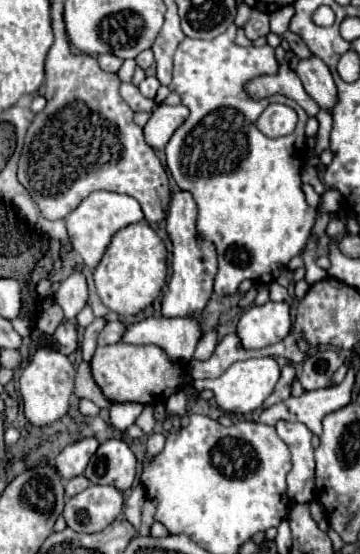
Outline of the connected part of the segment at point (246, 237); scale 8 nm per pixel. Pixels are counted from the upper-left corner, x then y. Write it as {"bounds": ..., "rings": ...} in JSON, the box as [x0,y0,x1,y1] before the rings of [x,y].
{"bounds":[166,25,316,295],"rings":[[[230,25],[222,35],[214,37],[212,41],[186,37],[174,53],[174,79],[168,87],[170,91],[182,97],[182,105],[190,109],[190,115],[182,123],[182,127],[176,129],[176,133],[166,145],[166,165],[176,185],[182,191],[190,191],[198,205],[198,221],[196,221],[198,235],[214,243],[216,247],[218,273],[214,277],[214,293],[218,295],[234,295],[244,279],[252,279],[262,285],[274,283],[280,271],[288,265],[288,261],[302,253],[310,229],[316,223],[316,209],[306,203],[300,187],[302,185],[300,169],[304,165],[304,151],[306,151],[304,125],[308,121],[308,115],[296,101],[272,95],[272,103],[290,105],[298,113],[298,125],[292,135],[268,139],[256,129],[254,123],[258,115],[270,105],[270,97],[262,101],[252,101],[252,105],[244,105],[248,95],[244,89],[246,83],[258,75],[274,75],[274,73],[278,73],[274,49],[270,45],[264,47],[236,45],[236,25]]]}

